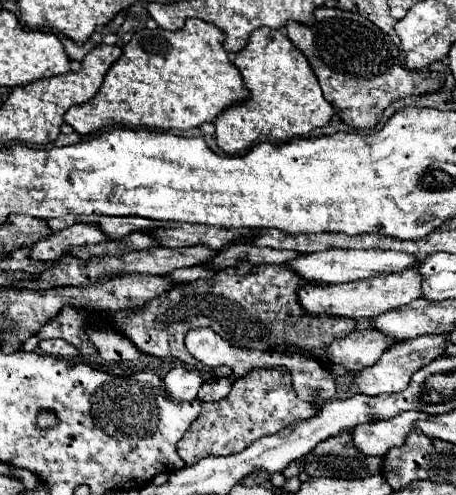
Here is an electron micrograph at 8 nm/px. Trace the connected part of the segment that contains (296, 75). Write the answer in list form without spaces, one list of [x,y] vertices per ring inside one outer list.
[[[263,27],[253,31],[247,45],[235,55],[233,65],[239,69],[249,95],[223,109],[215,119],[215,141],[227,155],[247,151],[259,139],[289,141],[303,137],[315,127],[327,125],[335,113],[333,105],[323,97],[305,55],[279,29]]]

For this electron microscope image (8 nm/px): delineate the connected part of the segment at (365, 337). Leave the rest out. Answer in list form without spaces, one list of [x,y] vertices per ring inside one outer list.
[[[353,331],[341,339],[335,339],[325,355],[331,365],[347,367],[347,371],[355,373],[363,367],[373,365],[385,349],[391,347],[391,339],[379,331]]]

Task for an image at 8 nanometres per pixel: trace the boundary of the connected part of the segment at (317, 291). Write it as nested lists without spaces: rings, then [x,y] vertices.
[[[399,271],[399,273],[387,273],[387,275],[375,275],[371,279],[361,281],[349,281],[339,285],[319,285],[319,283],[307,283],[299,287],[297,299],[299,305],[309,315],[337,315],[337,317],[375,317],[385,311],[391,311],[395,307],[403,307],[405,303],[411,303],[421,297],[421,277],[413,271]]]

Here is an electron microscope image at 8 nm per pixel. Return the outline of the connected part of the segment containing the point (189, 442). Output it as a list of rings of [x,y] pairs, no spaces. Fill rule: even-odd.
[[[283,367],[251,369],[245,377],[233,383],[231,393],[225,399],[201,403],[201,407],[201,415],[177,443],[177,453],[187,467],[209,455],[233,455],[245,451],[253,441],[265,435],[275,435],[287,425],[315,415],[315,405],[299,401],[291,385],[291,375]]]

